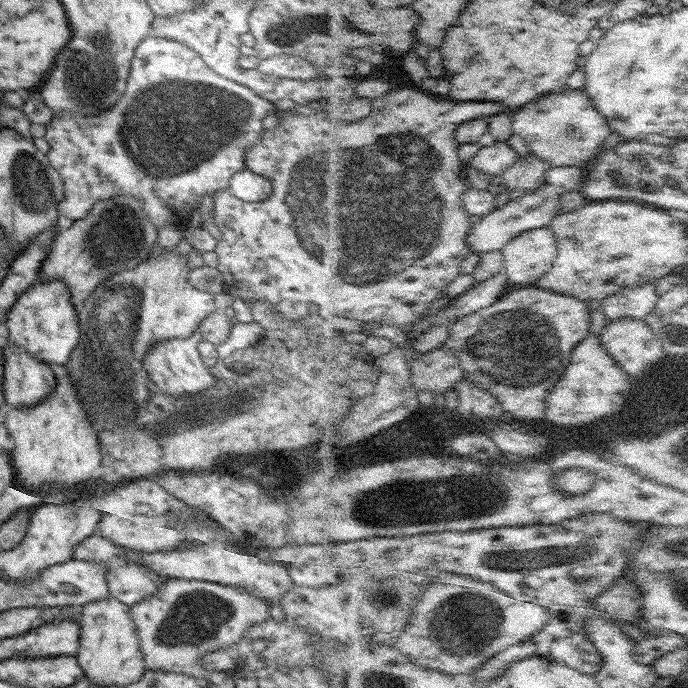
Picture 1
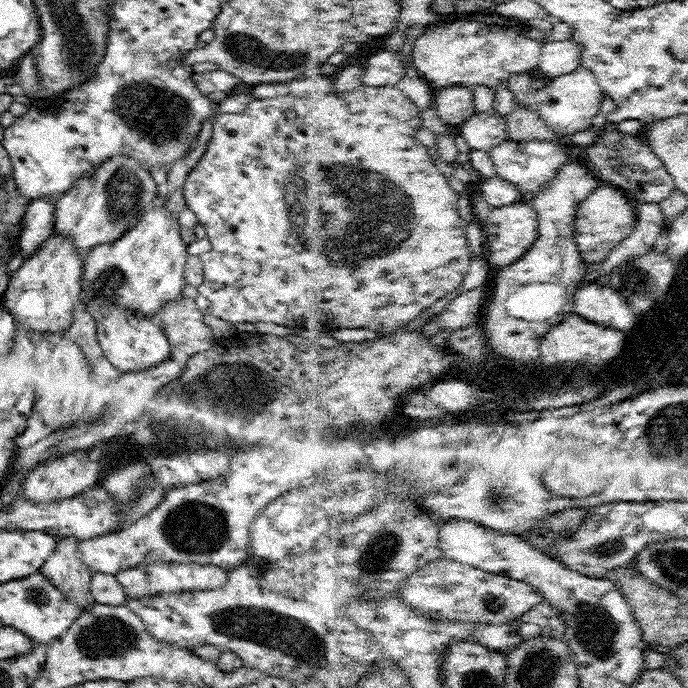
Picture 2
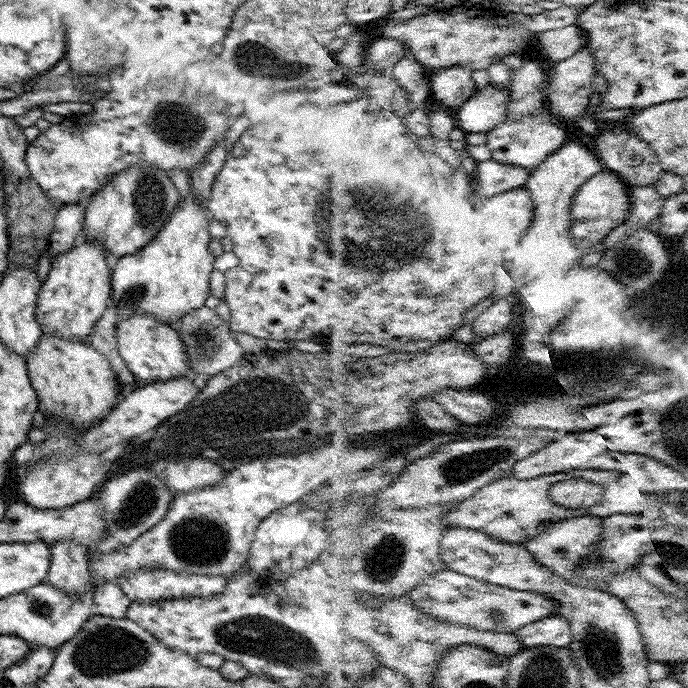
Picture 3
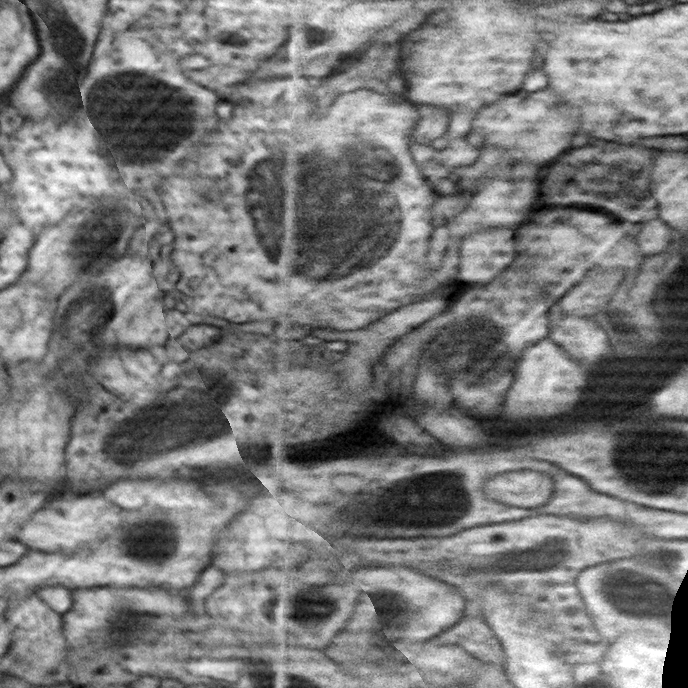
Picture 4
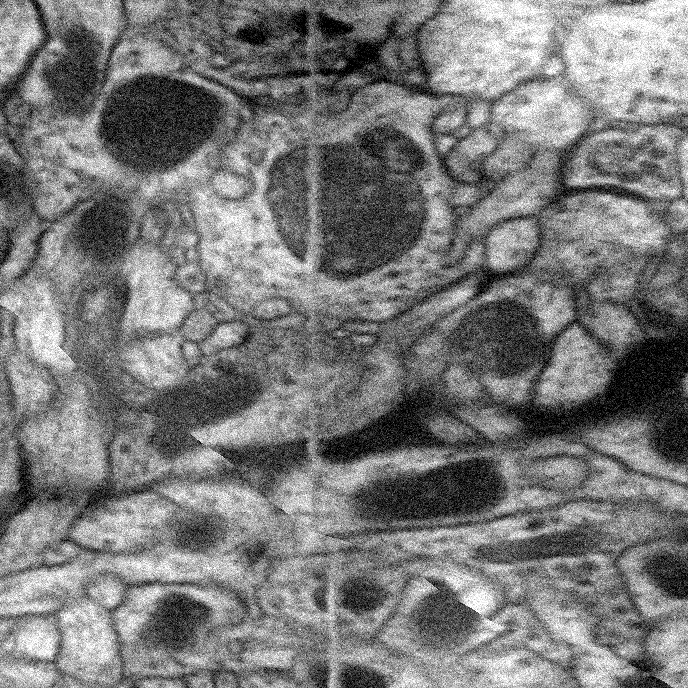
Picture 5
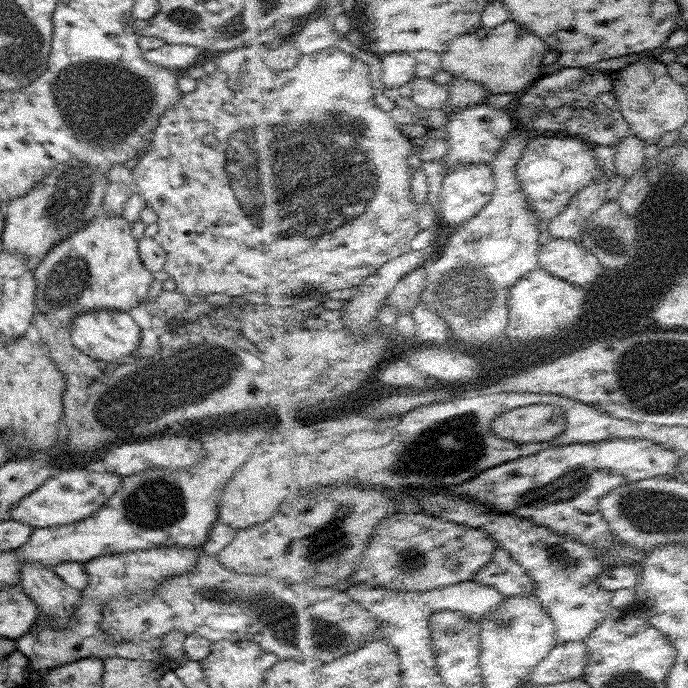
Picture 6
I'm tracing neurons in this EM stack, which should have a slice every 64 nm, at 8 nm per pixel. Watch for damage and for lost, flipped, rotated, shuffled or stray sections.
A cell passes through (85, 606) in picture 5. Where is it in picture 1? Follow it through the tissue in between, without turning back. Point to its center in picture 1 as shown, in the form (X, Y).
(110, 654)

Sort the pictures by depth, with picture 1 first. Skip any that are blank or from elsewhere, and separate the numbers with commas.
1, 5, 4, 6, 2, 3

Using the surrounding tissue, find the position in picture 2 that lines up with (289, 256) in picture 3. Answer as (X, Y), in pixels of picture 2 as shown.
(264, 239)

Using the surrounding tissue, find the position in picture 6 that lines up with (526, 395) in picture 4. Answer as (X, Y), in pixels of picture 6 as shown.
(525, 330)

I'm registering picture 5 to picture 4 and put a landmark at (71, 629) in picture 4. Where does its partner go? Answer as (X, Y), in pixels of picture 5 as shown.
(123, 625)

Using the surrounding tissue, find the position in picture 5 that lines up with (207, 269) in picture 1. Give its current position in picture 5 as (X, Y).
(189, 268)

